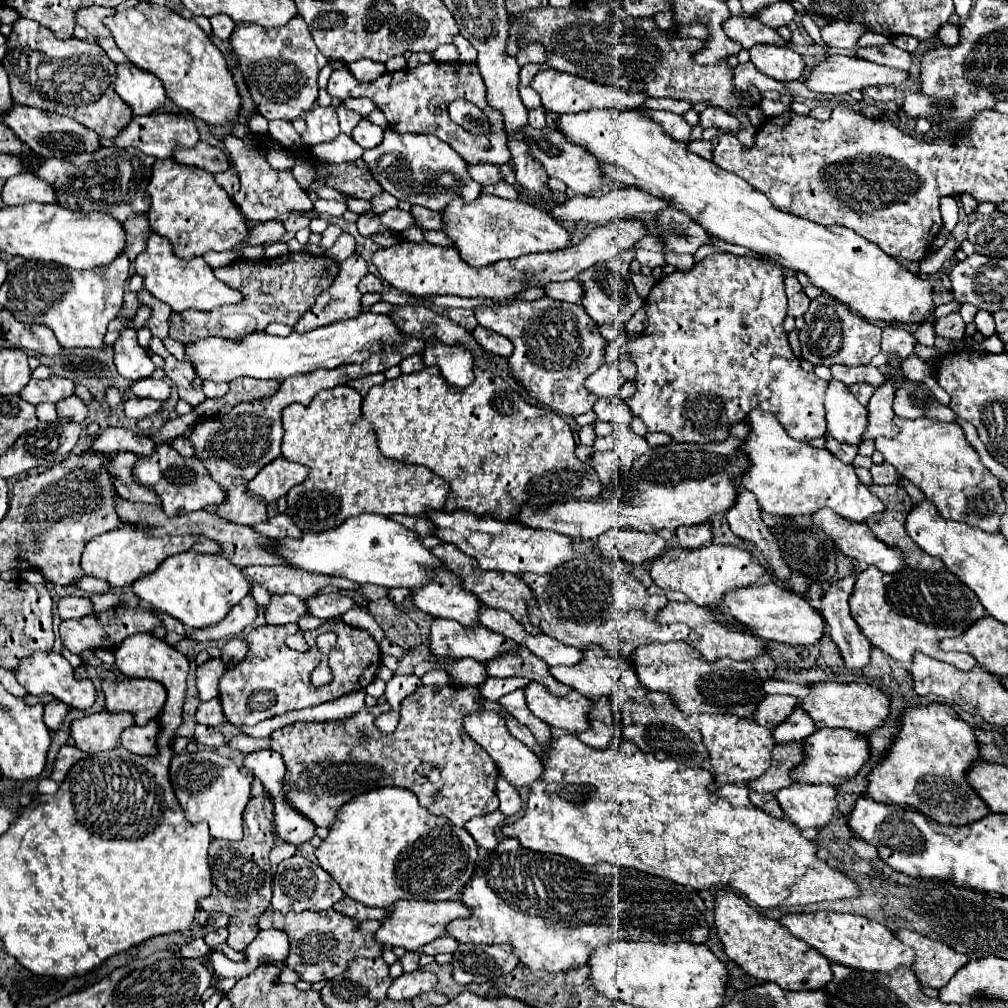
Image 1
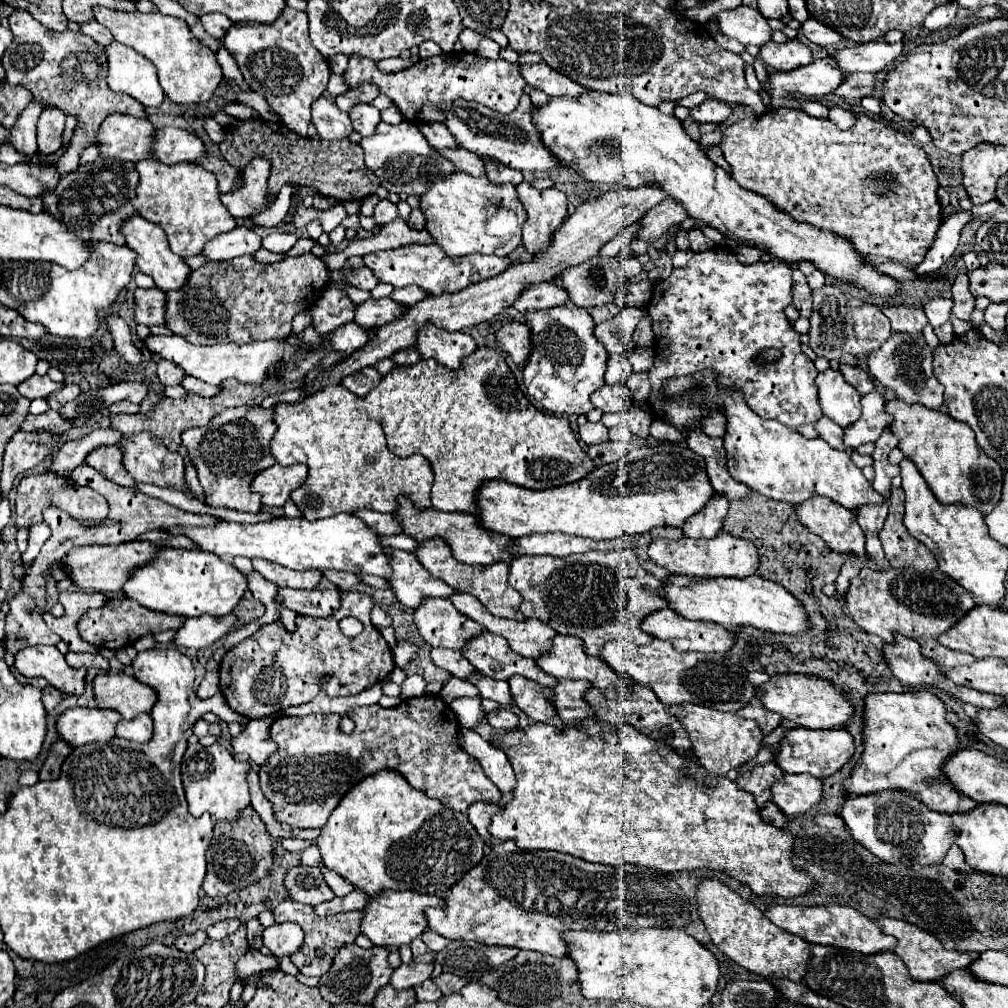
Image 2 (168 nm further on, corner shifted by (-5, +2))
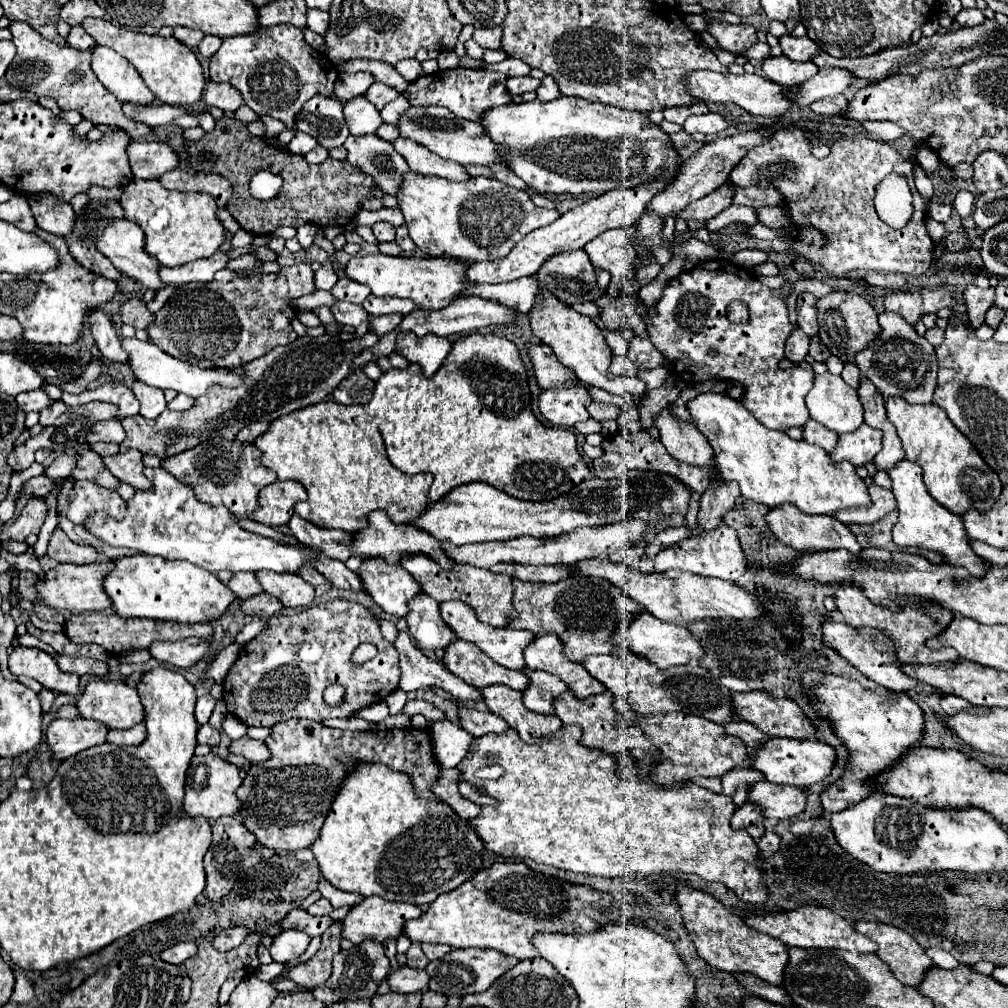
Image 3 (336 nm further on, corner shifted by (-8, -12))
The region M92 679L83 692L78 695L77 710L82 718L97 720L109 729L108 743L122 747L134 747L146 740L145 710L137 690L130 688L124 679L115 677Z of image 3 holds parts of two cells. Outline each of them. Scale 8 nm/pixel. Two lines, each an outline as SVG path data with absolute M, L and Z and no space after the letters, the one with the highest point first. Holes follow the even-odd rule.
M115 677L92 679L83 692L78 695L77 710L82 718L97 720L108 729L127 729L144 723L145 710L139 698L137 690L130 688L124 679Z
M140 723L127 729L109 729L107 741L117 746L134 747L142 744L146 740L146 735L145 723Z

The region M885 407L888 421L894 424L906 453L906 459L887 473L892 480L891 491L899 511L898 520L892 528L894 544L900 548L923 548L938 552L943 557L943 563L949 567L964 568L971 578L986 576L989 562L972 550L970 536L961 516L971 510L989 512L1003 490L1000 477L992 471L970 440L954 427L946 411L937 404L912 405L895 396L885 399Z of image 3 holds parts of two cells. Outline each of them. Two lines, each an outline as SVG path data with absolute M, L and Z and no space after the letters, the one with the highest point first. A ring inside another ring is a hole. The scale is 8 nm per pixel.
M898 396L885 399L888 421L894 424L906 459L923 470L923 482L932 498L961 517L965 512L989 512L1003 490L1000 477L937 404L912 405Z
M904 459L888 473L892 482L892 493L897 503L897 511L899 511L898 520L892 528L893 542L900 548L919 548L938 552L943 557L943 563L949 567L962 567L967 571L971 578L980 579L988 573L989 562L984 560L982 556L978 556L970 545L970 536L964 527L964 519L959 514L954 514L942 506L932 495L928 493L928 489L923 482L923 470L918 464Z

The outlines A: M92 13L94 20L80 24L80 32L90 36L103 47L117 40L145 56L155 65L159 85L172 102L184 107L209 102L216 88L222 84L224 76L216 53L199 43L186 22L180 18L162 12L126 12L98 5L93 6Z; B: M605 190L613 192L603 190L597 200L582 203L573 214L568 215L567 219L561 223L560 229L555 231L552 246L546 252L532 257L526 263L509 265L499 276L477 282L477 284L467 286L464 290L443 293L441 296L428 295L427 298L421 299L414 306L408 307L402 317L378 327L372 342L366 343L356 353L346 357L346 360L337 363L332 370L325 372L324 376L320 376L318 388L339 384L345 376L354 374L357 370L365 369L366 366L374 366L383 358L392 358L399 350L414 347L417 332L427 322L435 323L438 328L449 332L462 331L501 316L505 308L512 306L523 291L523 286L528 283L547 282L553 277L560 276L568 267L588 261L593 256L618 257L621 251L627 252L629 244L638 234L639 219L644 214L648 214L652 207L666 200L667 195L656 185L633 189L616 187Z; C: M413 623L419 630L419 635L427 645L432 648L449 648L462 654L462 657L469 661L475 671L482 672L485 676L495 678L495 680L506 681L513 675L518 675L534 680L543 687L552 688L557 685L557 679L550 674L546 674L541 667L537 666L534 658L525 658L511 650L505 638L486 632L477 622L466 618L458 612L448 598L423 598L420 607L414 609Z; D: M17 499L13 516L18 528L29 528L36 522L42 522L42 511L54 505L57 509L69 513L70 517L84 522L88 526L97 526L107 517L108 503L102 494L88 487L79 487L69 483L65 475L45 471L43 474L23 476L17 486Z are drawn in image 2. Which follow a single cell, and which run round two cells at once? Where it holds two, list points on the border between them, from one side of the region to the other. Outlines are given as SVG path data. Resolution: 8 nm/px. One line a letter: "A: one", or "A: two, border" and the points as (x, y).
A: two, border (94, 19), (104, 25), (114, 39)
B: two, border (637, 223), (633, 222), (623, 227), (598, 251), (599, 254)
C: two, border (485, 631), (474, 635), (461, 648), (460, 652)
D: one

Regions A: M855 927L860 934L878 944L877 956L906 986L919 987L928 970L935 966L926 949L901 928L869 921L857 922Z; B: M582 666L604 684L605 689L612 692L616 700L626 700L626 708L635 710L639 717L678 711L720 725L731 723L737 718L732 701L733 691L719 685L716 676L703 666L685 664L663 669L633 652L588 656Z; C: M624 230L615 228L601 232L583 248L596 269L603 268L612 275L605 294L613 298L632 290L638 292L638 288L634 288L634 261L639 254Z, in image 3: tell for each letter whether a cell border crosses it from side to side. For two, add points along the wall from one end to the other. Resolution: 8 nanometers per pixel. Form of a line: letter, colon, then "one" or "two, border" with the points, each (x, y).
A: one
B: one
C: one

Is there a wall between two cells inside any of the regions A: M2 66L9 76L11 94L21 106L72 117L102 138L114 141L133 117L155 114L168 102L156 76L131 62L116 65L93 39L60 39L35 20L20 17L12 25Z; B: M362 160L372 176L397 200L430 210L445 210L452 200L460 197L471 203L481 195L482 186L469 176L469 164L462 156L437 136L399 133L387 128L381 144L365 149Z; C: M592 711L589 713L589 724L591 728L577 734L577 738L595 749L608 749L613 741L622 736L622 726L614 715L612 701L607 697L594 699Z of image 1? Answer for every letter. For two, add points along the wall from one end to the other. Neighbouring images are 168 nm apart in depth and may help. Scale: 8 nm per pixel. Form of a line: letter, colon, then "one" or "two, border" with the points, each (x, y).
A: two, border (117, 65), (112, 87), (130, 109), (133, 116)
B: one
C: one

